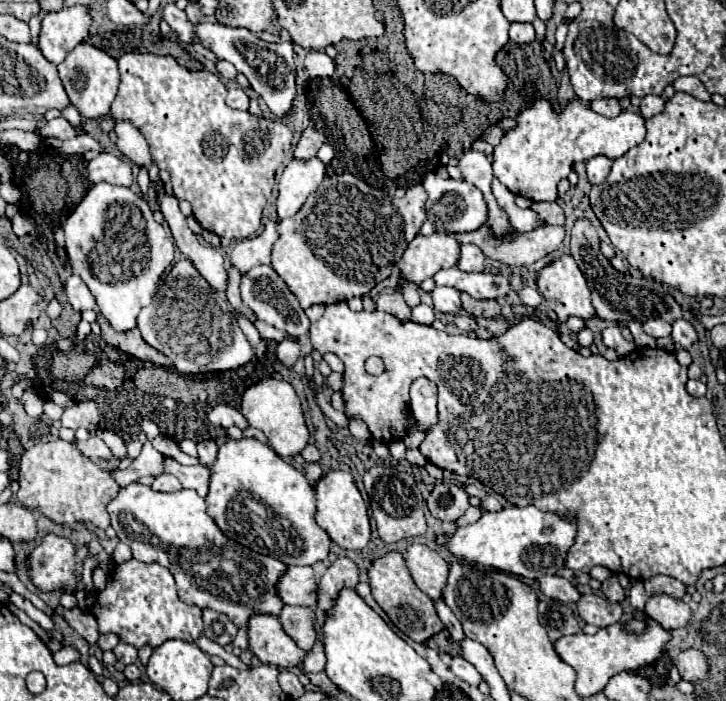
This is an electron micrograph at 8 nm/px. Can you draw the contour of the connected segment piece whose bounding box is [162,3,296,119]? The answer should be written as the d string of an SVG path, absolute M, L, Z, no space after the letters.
M168 3L164 7L162 15L164 15L164 21L170 25L170 29L178 33L180 41L192 43L192 37L198 35L202 45L210 47L218 59L232 63L240 73L246 75L252 89L264 99L268 109L278 119L286 119L286 115L290 113L292 103L296 99L296 83L294 83L296 67L294 67L294 45L292 43L266 43L266 41L258 39L254 33L250 33L248 29L232 29L232 27L220 25L220 23L192 25L186 19L186 13L180 11L174 3Z

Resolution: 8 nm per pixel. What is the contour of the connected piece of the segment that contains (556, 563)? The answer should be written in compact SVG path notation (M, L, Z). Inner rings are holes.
M534 505L524 509L508 507L496 513L484 511L484 515L466 527L456 527L454 533L436 535L436 543L442 545L458 561L494 567L504 573L512 573L526 579L540 579L544 575L556 575L564 567L566 551L576 535L576 521L568 521L554 513L542 513Z

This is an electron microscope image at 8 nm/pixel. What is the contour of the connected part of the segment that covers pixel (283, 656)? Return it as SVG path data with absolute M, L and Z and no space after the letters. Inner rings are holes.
M274 615L250 617L248 635L250 635L250 649L266 665L292 669L292 667L298 667L306 657L304 649L300 649L284 633L278 617Z

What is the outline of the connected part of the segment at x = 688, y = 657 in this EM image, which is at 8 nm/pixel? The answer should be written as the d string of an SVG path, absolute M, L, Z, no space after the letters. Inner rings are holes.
M686 649L686 651L682 651L674 659L674 665L678 667L682 679L684 681L690 681L690 683L704 681L708 677L708 671L710 671L708 659L698 649Z

